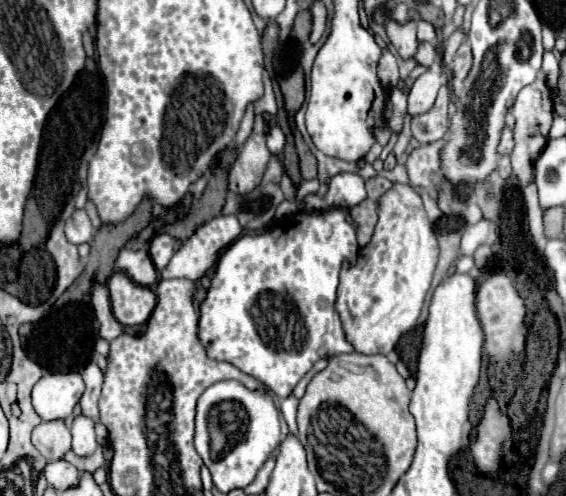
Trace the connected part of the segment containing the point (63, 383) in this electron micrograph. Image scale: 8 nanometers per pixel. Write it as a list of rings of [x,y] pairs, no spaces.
[[[79,372],[45,374],[33,386],[33,406],[43,420],[63,420],[73,414],[83,388],[85,384]]]

